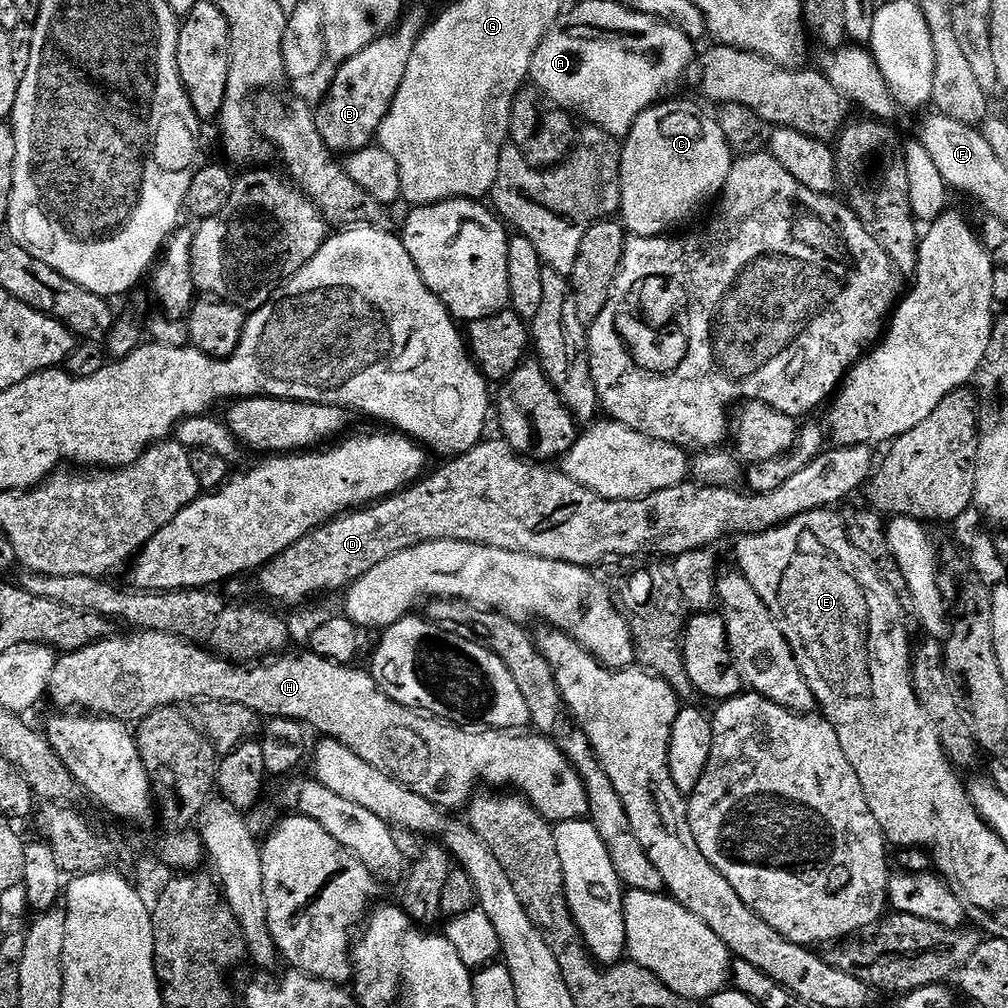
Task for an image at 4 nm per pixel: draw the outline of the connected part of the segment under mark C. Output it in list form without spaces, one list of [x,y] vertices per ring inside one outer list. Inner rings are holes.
[[[668,102],[646,109],[638,122],[634,122],[630,134],[622,144],[622,202],[619,215],[625,229],[634,236],[663,236],[671,233],[675,224],[694,215],[711,196],[716,198],[723,193],[733,163],[732,147],[709,113],[707,116],[704,112],[691,112],[688,108],[672,109]]]

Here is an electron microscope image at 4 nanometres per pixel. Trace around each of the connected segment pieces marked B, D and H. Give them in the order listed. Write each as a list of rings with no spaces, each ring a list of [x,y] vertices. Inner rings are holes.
[[[416,8],[409,9],[392,32],[377,37],[370,46],[354,57],[343,61],[332,80],[328,97],[315,109],[318,130],[326,142],[326,146],[337,154],[357,152],[369,147],[377,139],[380,123],[394,98],[406,69],[410,66],[414,46],[421,38],[430,22],[430,16]]]
[[[502,438],[485,439],[483,442],[476,444],[464,455],[449,459],[432,477],[421,479],[419,482],[399,491],[394,496],[387,497],[375,504],[370,504],[355,510],[349,510],[334,520],[320,528],[313,528],[312,531],[306,533],[301,540],[294,542],[294,546],[290,546],[282,554],[278,554],[273,560],[265,564],[259,569],[260,588],[272,600],[277,600],[280,604],[300,604],[307,596],[316,596],[319,592],[334,592],[338,588],[347,589],[358,578],[362,578],[362,574],[366,574],[370,570],[374,570],[374,566],[378,566],[378,562],[386,562],[386,558],[390,558],[394,554],[398,554],[407,548],[413,548],[419,544],[425,544],[431,540],[461,540],[462,542],[470,542],[471,544],[481,544],[482,546],[490,546],[491,548],[501,548],[502,550],[510,550],[511,552],[525,552],[531,556],[538,558],[546,558],[547,560],[561,560],[567,564],[578,564],[581,566],[596,566],[601,560],[608,556],[617,556],[618,554],[626,554],[627,556],[654,556],[657,558],[675,558],[693,552],[699,548],[707,549],[708,544],[716,544],[723,536],[735,537],[737,534],[751,534],[754,532],[765,532],[771,528],[777,528],[779,524],[786,524],[795,516],[801,516],[807,512],[813,512],[819,508],[828,510],[833,506],[840,506],[847,496],[852,496],[861,491],[871,480],[874,471],[874,460],[872,464],[873,449],[866,444],[855,444],[849,448],[832,446],[827,449],[818,458],[814,458],[814,462],[810,462],[810,466],[806,466],[802,470],[798,470],[794,474],[794,478],[786,478],[786,482],[782,482],[782,486],[778,486],[778,490],[770,490],[763,494],[745,494],[743,491],[736,491],[733,487],[725,486],[723,488],[714,488],[711,486],[701,486],[695,482],[685,482],[678,488],[667,488],[666,490],[658,490],[654,494],[650,494],[641,500],[607,500],[598,494],[594,494],[586,486],[582,486],[578,482],[574,482],[574,478],[567,476],[563,470],[552,469],[552,466],[545,466],[540,462],[533,462],[527,458],[521,458],[508,443]]]
[[[136,630],[131,633],[133,636],[119,636],[119,634],[113,635],[107,640],[100,640],[97,644],[91,644],[85,648],[79,648],[77,652],[65,652],[59,658],[53,668],[50,668],[48,672],[48,692],[50,693],[50,700],[56,704],[61,704],[59,707],[64,710],[83,710],[88,714],[103,714],[113,717],[117,720],[123,720],[125,722],[139,722],[145,720],[151,712],[158,710],[159,708],[167,708],[169,706],[183,705],[183,700],[200,700],[199,702],[207,702],[213,700],[214,702],[238,702],[240,706],[250,706],[252,710],[260,713],[264,718],[275,718],[278,716],[285,716],[291,720],[299,720],[301,724],[307,726],[309,729],[315,730],[317,728],[321,733],[321,737],[328,737],[336,740],[338,743],[345,744],[350,750],[354,752],[363,761],[370,763],[370,765],[377,767],[378,770],[384,771],[392,779],[396,779],[397,782],[404,784],[412,791],[416,791],[422,797],[428,799],[437,808],[443,810],[452,810],[450,808],[463,809],[465,805],[471,801],[472,797],[477,795],[480,783],[493,784],[493,789],[504,790],[509,784],[509,789],[515,790],[524,799],[529,800],[531,804],[538,810],[538,814],[542,814],[542,818],[547,820],[549,824],[555,826],[566,822],[567,820],[582,820],[588,815],[588,795],[586,794],[586,786],[582,782],[582,778],[578,774],[578,770],[571,762],[566,758],[566,754],[562,754],[560,749],[554,741],[543,735],[535,734],[531,736],[528,730],[505,730],[503,728],[486,728],[483,726],[477,726],[476,724],[453,724],[450,720],[442,720],[431,714],[425,714],[423,711],[407,708],[402,706],[398,702],[391,700],[389,696],[384,693],[380,687],[377,686],[376,680],[373,678],[371,671],[365,670],[364,672],[357,666],[349,666],[346,664],[336,664],[333,660],[327,660],[321,656],[316,656],[310,650],[303,650],[304,652],[296,652],[293,656],[289,654],[276,654],[271,658],[261,659],[259,662],[253,663],[249,666],[244,662],[233,662],[223,656],[217,656],[215,652],[199,645],[192,643],[191,640],[183,640],[177,636],[171,636],[165,632],[146,632],[143,630]]]

